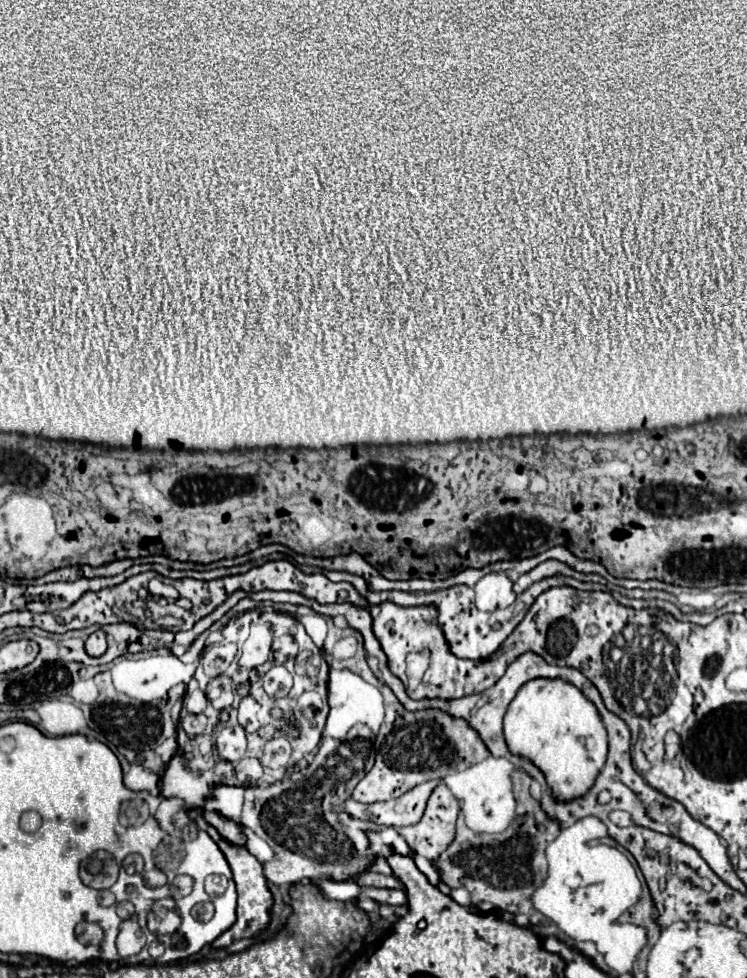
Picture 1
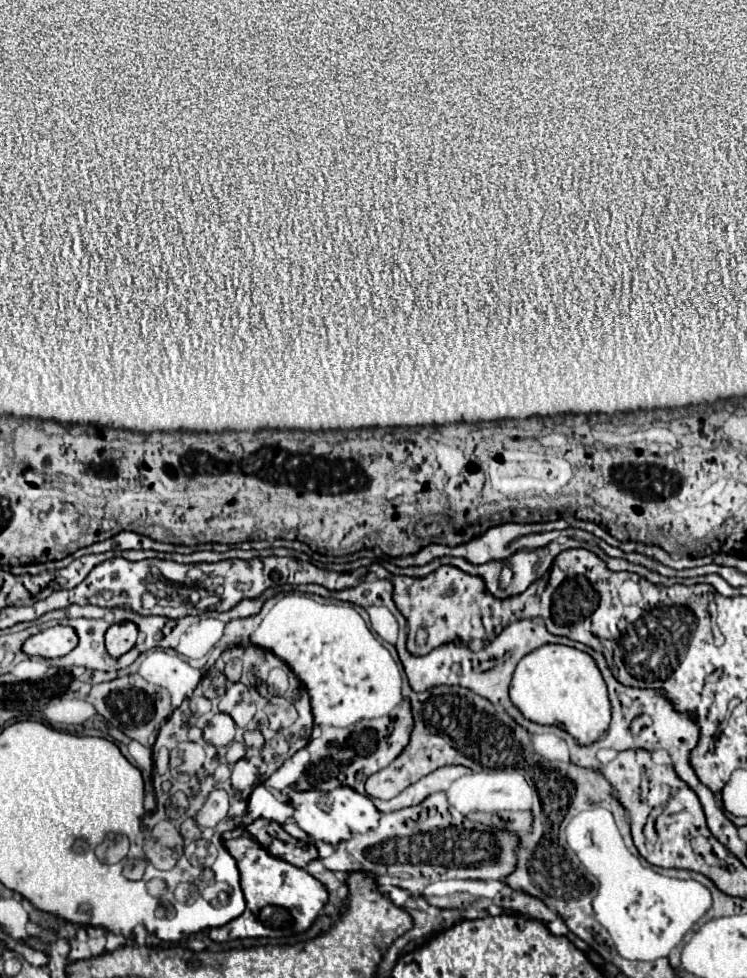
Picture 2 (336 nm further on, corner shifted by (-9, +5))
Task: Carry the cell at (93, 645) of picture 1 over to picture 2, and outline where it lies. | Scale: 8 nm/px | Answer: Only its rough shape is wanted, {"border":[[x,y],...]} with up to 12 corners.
{"border":[[133,622],[113,624],[105,634],[107,652],[123,656],[135,646]]}

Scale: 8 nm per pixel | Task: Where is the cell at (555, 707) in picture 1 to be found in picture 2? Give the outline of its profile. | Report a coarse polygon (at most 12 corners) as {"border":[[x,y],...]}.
{"border":[[543,644],[513,672],[525,718],[593,744],[611,722],[595,660]]}

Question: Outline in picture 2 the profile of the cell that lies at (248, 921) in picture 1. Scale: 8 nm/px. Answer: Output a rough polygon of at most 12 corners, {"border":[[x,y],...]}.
{"border":[[249,838],[225,848],[237,860],[247,906],[209,930],[211,940],[273,938],[265,906],[289,908],[295,932],[329,900],[307,870]]}

